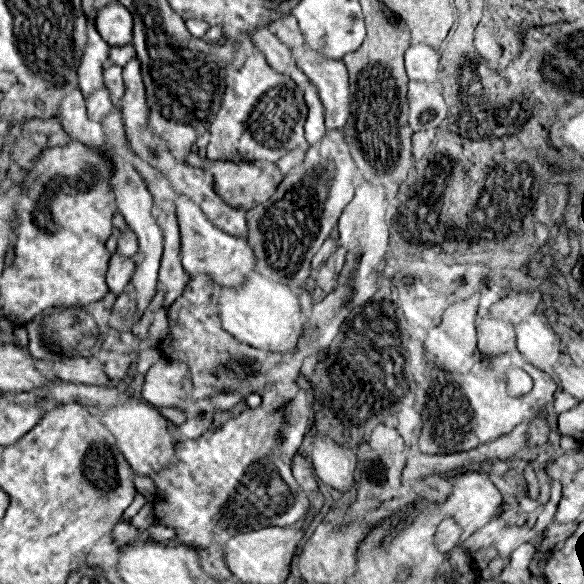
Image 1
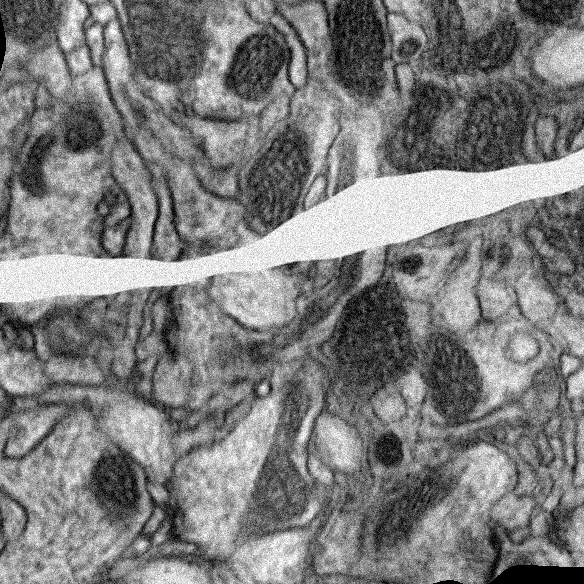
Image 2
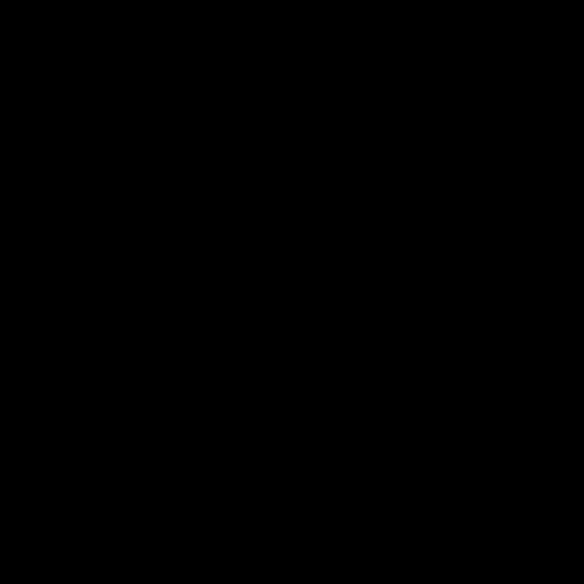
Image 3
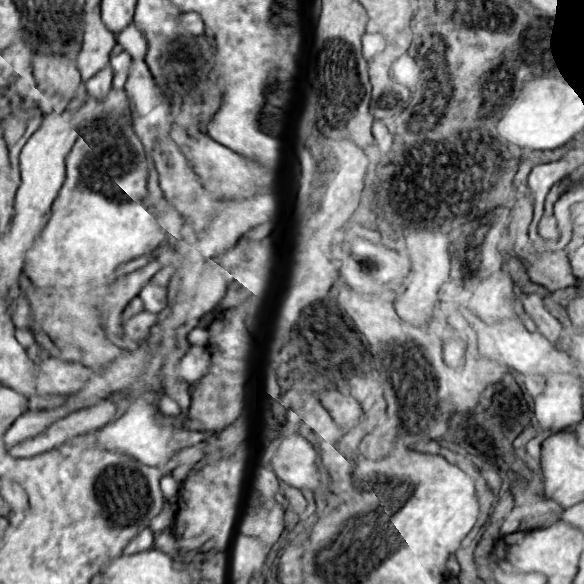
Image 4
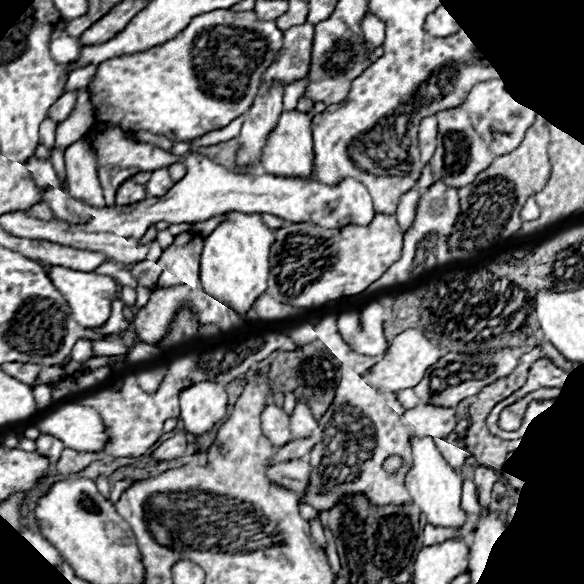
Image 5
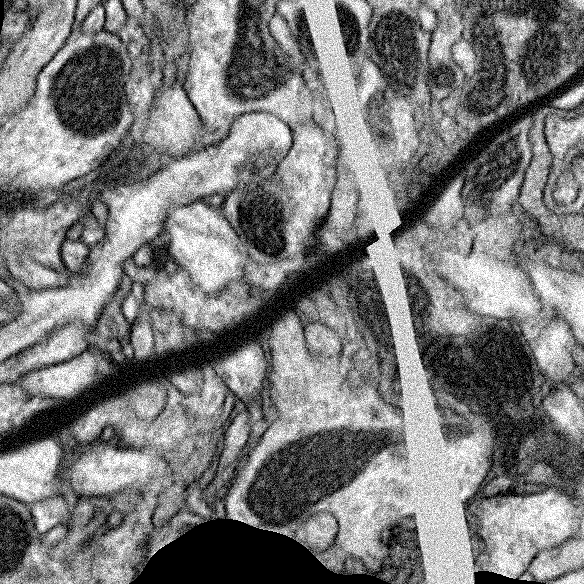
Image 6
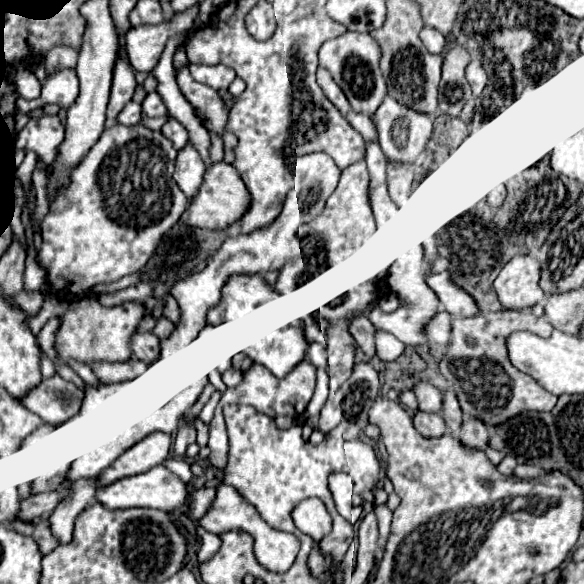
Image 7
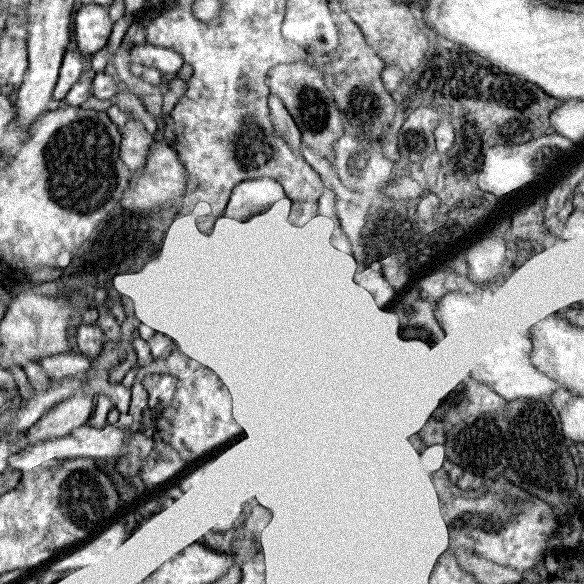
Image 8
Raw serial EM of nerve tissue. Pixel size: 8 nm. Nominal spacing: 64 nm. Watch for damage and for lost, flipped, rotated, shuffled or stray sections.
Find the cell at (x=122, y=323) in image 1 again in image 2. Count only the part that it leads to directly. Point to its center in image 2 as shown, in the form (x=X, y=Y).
(x=116, y=313)

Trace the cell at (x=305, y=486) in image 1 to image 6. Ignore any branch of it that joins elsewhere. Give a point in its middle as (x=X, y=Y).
(x=235, y=439)

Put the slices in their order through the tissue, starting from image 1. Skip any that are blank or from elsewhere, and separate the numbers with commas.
1, 2, 4, 5, 6, 7, 8

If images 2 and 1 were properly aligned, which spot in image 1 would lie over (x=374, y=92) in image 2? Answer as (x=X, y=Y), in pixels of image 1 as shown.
(x=390, y=160)

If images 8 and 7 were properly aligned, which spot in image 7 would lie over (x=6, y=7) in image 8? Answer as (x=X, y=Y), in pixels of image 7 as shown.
(x=52, y=27)

